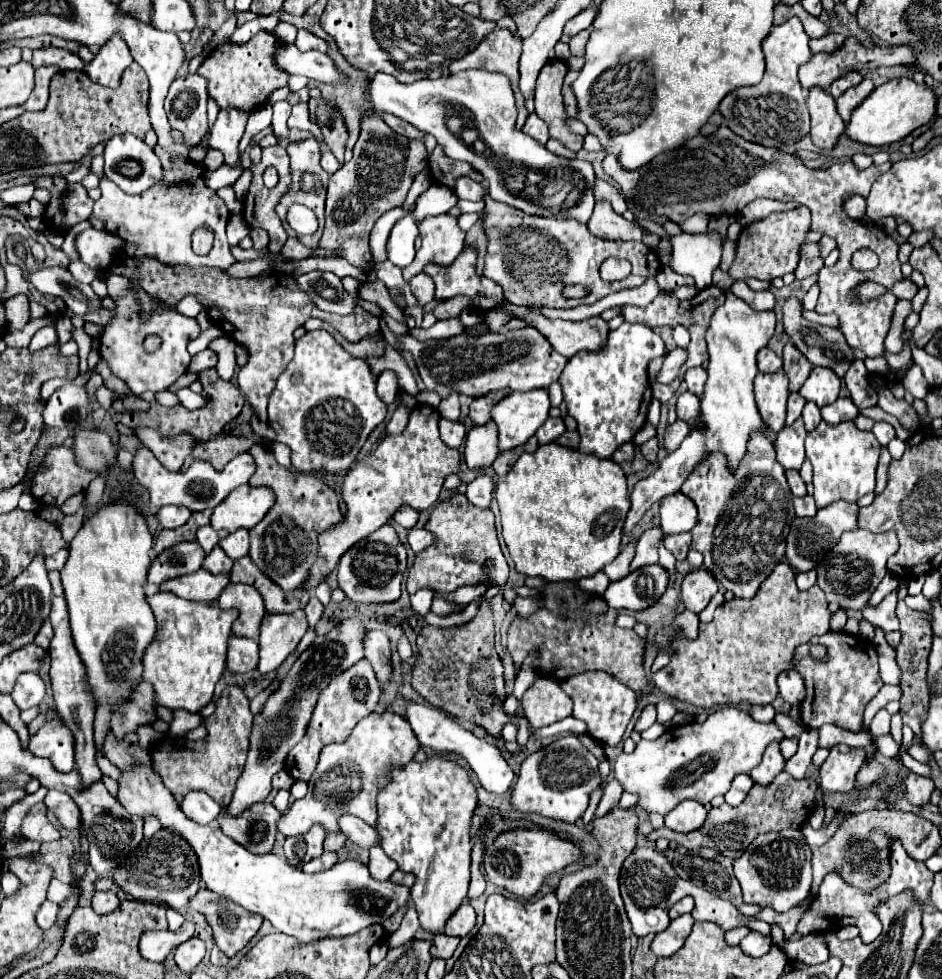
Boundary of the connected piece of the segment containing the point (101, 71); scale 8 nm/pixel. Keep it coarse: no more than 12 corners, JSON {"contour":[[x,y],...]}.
{"contour":[[120,36],[110,38],[84,66],[86,76],[106,88],[120,84],[132,64]]}

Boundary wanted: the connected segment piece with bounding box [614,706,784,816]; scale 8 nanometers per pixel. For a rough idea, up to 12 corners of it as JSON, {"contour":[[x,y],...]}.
{"contour":[[736,706],[620,754],[646,812],[708,804],[784,734]]}

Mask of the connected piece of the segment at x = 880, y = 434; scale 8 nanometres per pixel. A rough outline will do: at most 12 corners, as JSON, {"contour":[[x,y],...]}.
{"contour":[[876,422],[872,434],[886,446],[896,434],[888,422]]}

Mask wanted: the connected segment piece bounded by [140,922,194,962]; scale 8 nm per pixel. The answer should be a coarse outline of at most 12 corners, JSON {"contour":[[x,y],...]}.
{"contour":[[192,922],[178,932],[144,932],[144,960],[164,962],[168,952],[192,938]]}

